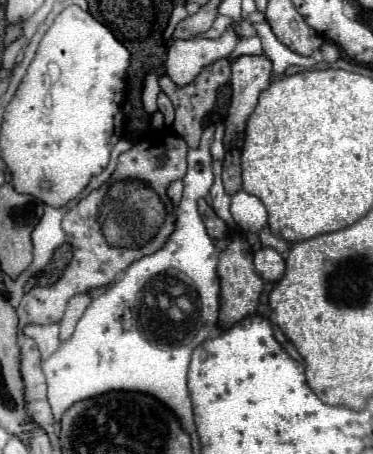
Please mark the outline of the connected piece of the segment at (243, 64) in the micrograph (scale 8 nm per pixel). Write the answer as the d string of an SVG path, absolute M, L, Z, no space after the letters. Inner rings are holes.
M240 56L230 60L232 102L226 120L226 144L242 146L246 122L258 102L258 94L272 80L272 62L266 56Z

